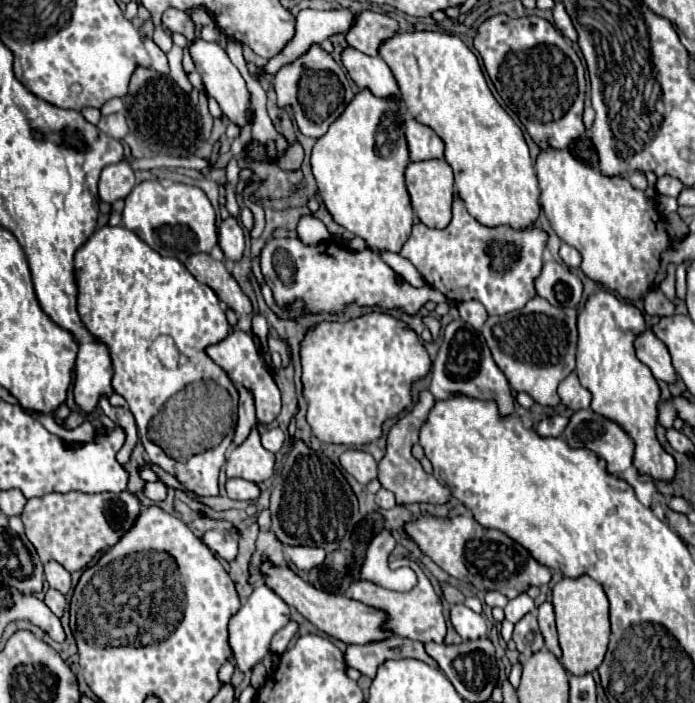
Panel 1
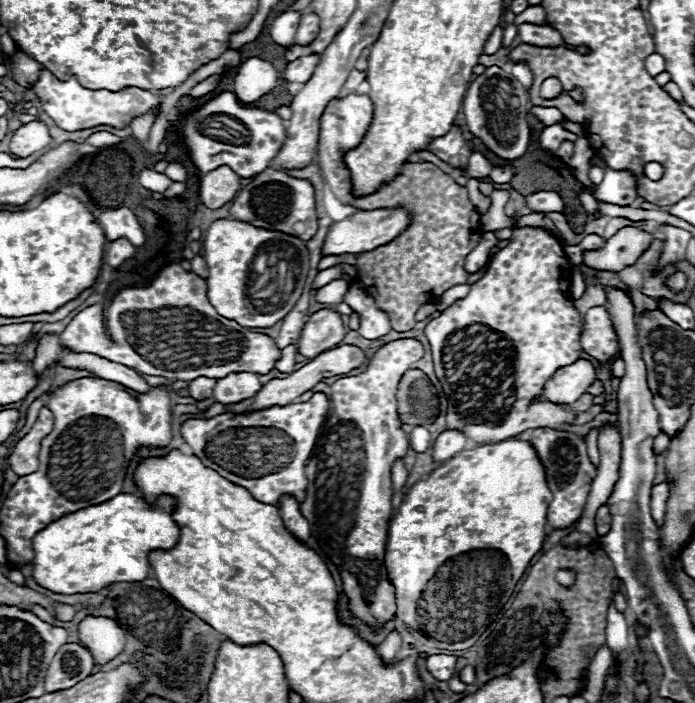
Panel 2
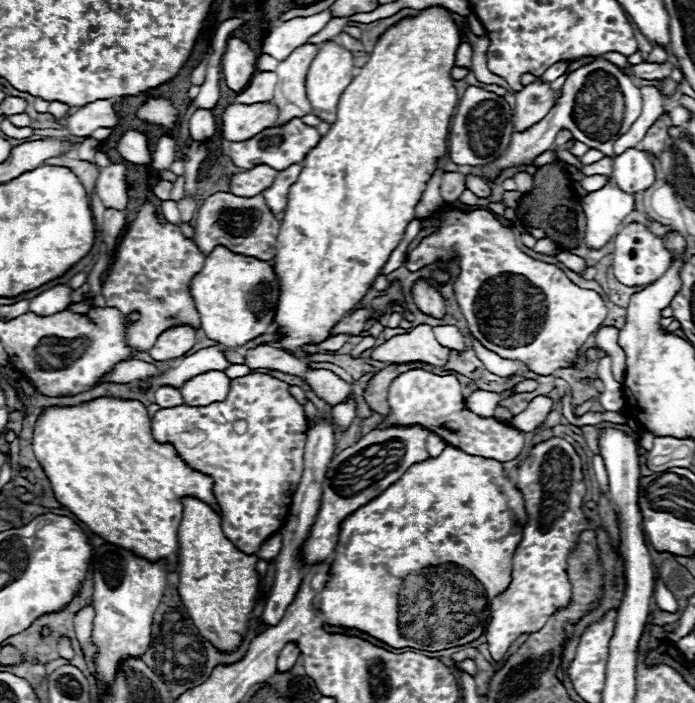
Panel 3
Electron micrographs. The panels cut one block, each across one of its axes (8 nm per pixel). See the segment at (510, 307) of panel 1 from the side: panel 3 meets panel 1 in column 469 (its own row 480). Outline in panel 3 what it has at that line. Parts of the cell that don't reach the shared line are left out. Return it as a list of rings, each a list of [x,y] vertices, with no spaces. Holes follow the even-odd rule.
[[[250,372],[230,382],[228,396],[222,402],[212,402],[208,406],[162,408],[152,416],[154,440],[160,444],[172,444],[188,468],[214,480],[214,498],[222,510],[222,530],[226,538],[246,554],[256,554],[270,534],[282,528],[292,504],[292,494],[300,484],[308,420],[304,408],[288,388],[290,384],[278,378]]]

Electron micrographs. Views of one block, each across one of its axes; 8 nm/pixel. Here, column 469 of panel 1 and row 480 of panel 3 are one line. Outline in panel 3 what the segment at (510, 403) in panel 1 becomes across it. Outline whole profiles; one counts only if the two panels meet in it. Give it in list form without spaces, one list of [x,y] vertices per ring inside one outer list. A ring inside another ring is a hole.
[[[392,426],[386,430],[372,430],[364,434],[354,446],[338,452],[330,468],[326,470],[326,482],[322,482],[322,504],[318,516],[310,528],[306,544],[302,544],[302,560],[306,566],[326,562],[336,548],[340,522],[356,508],[364,506],[390,484],[394,484],[412,464],[428,460],[426,452],[428,430],[420,426]]]

